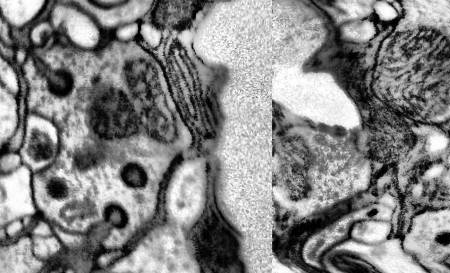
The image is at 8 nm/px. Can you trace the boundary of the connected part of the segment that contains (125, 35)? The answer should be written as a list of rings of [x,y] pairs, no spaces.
[[[136,22],[124,24],[124,26],[116,28],[116,30],[112,32],[112,36],[114,36],[116,40],[120,40],[120,42],[128,42],[128,40],[132,40],[132,38],[138,36],[138,24],[136,24]]]

